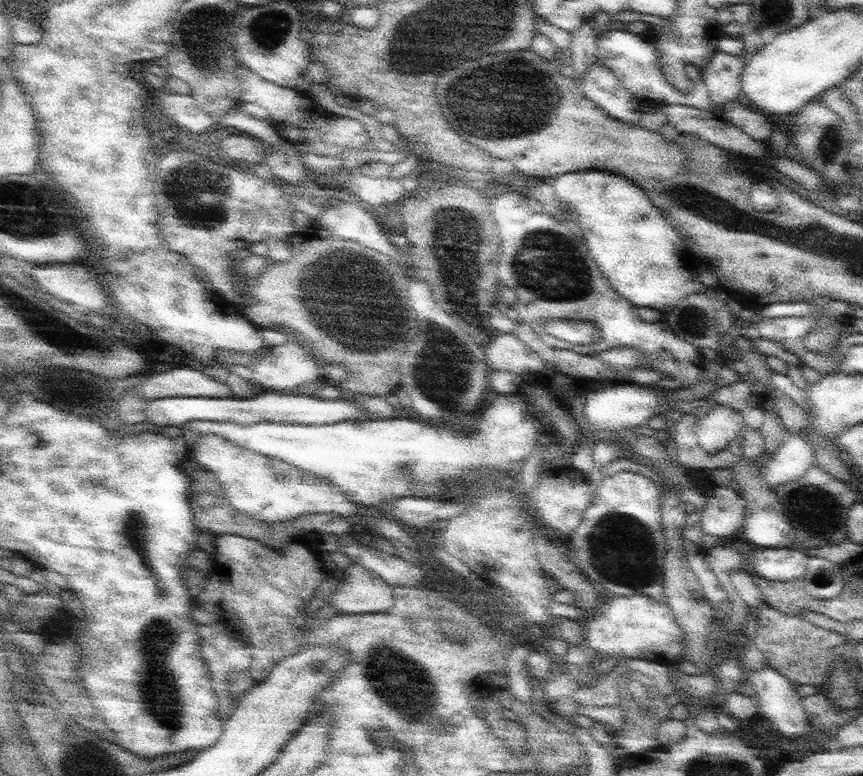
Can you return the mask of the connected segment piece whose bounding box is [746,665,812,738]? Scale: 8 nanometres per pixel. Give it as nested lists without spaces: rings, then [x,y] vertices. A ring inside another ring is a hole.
[[[768,665],[746,674],[748,676],[747,689],[758,700],[759,712],[770,720],[771,728],[774,728],[781,738],[798,738],[798,736],[810,734],[812,730],[809,714],[806,714],[803,698],[794,689],[795,683]]]

